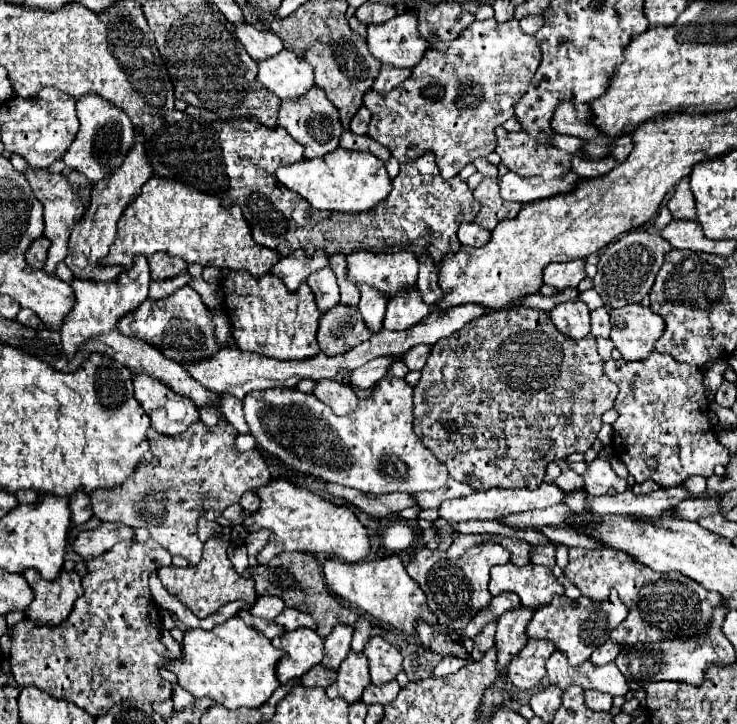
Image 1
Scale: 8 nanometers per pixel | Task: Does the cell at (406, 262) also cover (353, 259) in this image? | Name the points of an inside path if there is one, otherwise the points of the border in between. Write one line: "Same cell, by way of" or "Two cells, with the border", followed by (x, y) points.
Same cell, by way of (406, 265), (379, 270)

